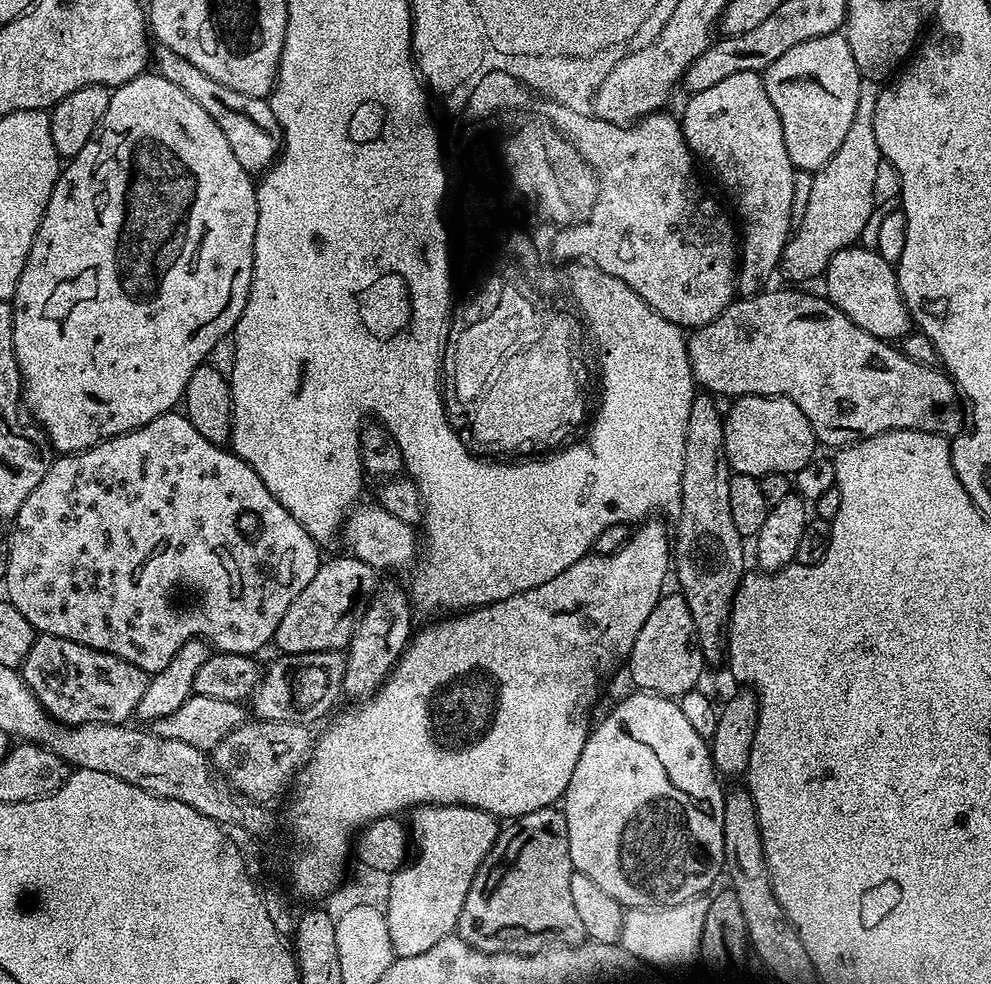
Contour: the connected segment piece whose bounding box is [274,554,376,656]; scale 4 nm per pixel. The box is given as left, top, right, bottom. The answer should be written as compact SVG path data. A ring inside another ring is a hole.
M343 555L325 559L318 574L310 578L310 586L306 586L306 590L290 602L290 610L282 614L274 637L275 647L280 647L281 653L297 656L307 652L341 651L347 647L355 628L352 600L356 592L369 588L376 570L356 556Z

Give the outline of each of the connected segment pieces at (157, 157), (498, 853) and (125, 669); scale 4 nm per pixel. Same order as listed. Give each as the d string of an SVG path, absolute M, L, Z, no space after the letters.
M145 74L143 76L135 76L130 82L120 85L119 88L113 91L110 98L110 106L106 106L106 114L102 114L102 122L96 128L96 132L90 138L90 142L86 142L86 146L82 146L82 150L78 150L78 154L71 157L63 165L54 190L50 194L50 202L46 206L42 222L34 234L34 242L30 246L30 254L26 258L26 266L18 278L16 293L10 301L12 306L12 341L14 342L16 361L20 367L20 383L22 385L24 407L30 413L32 419L43 428L44 433L48 435L48 443L52 445L57 453L85 452L86 449L93 448L95 444L101 444L103 440L109 440L115 436L133 432L150 422L154 422L154 418L173 411L183 401L186 382L190 382L190 374L194 374L194 370L198 370L198 366L205 363L211 357L208 355L219 346L220 339L227 332L229 335L235 329L238 318L246 306L250 282L252 281L252 271L254 270L254 238L256 237L257 230L258 202L256 201L256 184L253 177L238 163L238 158L234 154L234 150L230 150L230 142L226 142L226 134L222 134L218 122L214 122L214 118L210 118L210 114L206 114L206 110L202 110L202 106L198 106L198 102L194 102L194 98L190 98L190 94L186 94L186 90L178 90L178 86L174 86L174 82L166 82L166 78L161 76Z
M556 806L534 810L509 819L505 824L508 825L497 831L492 849L484 855L480 869L470 882L470 890L466 890L466 902L462 902L455 935L483 952L523 952L529 947L528 940L535 936L557 936L560 942L579 941L584 931L578 909L574 906L574 897L570 894L570 878L574 869L563 811Z
M43 634L37 635L30 646L30 654L26 654L22 665L22 675L48 715L69 726L131 721L150 679L149 673L114 654Z

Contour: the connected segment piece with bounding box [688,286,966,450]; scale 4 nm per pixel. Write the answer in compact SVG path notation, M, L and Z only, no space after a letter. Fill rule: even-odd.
M784 287L777 292L761 290L733 299L714 322L695 329L688 336L692 379L701 389L720 398L784 396L806 414L817 441L821 445L829 444L832 450L894 430L933 432L952 438L965 427L962 397L943 371L910 362L899 347L857 328L823 295L811 296L808 292L795 292L795 287Z

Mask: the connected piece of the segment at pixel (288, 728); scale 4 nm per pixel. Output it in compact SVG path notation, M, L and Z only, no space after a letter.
M253 719L238 726L210 753L210 763L217 773L223 774L237 792L253 797L261 802L272 802L293 783L297 772L308 759L314 736L305 725L294 722L274 722L273 720Z

